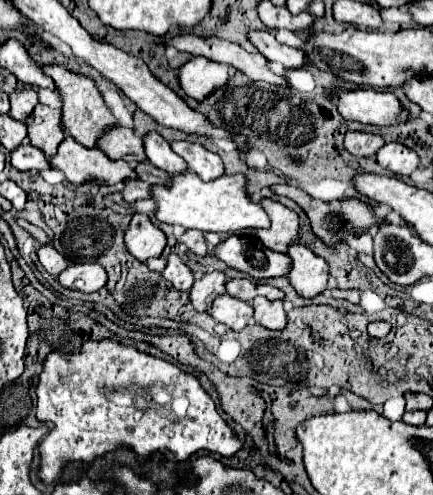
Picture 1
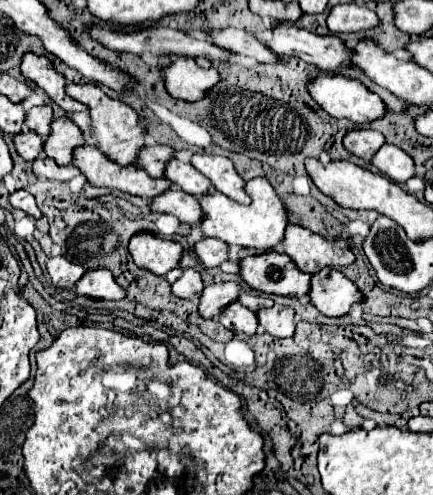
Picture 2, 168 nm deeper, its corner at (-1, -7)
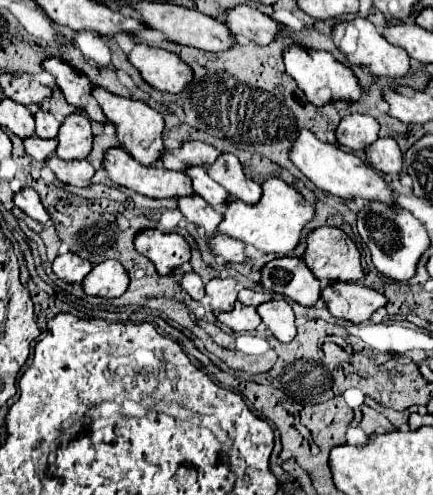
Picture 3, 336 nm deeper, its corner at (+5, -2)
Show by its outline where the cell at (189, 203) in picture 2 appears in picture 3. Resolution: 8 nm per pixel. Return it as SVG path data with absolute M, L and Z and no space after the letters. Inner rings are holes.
M191 194L191 196L181 196L181 198L175 198L177 200L177 208L179 212L189 220L193 222L195 226L201 226L205 228L207 236L213 236L215 230L217 230L217 224L221 222L221 212L215 208L211 208L201 196L197 194Z

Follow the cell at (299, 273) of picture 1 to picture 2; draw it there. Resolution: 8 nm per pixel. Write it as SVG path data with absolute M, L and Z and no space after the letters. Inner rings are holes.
M327 267L311 277L311 303L327 317L343 317L355 303L363 301L363 293L341 271Z

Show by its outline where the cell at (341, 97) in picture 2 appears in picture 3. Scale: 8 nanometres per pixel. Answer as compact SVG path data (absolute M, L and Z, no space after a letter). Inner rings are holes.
M289 46L283 52L285 58L285 68L287 72L295 78L297 86L305 92L307 100L315 106L325 106L337 100L345 102L357 102L361 98L361 86L359 80L355 78L353 70L349 66L343 66L337 62L329 52L317 52L317 50L305 50L301 46Z

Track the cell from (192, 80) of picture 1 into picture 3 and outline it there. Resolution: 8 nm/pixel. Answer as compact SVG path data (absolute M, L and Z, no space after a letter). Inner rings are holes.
M137 44L131 50L129 60L141 72L147 84L163 92L179 94L185 86L189 86L193 78L193 70L189 64L185 64L177 54L161 48Z

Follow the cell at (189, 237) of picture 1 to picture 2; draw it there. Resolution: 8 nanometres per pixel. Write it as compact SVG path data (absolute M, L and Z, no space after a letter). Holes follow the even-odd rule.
M205 237L195 245L195 253L205 267L219 267L223 261L229 259L229 245L221 239Z

